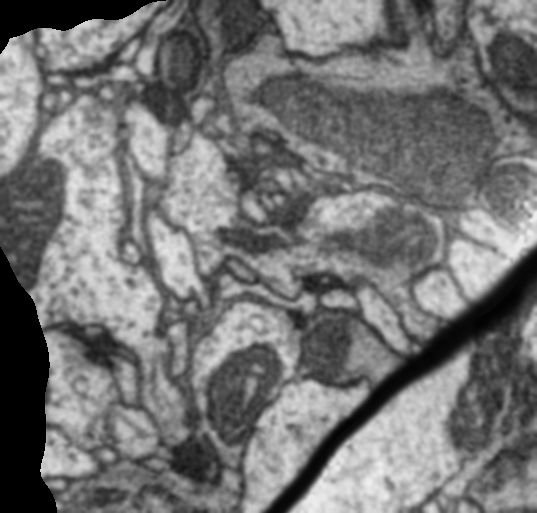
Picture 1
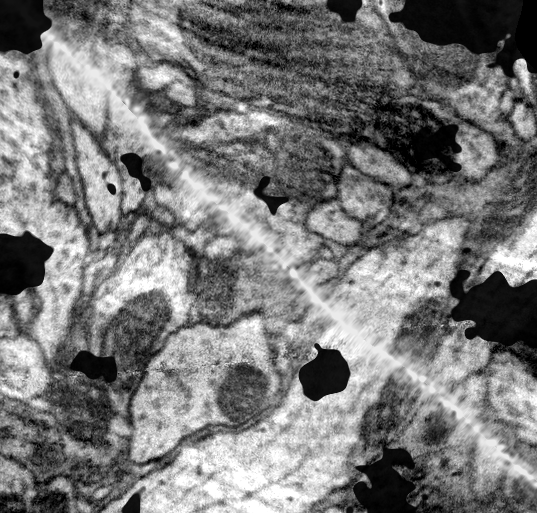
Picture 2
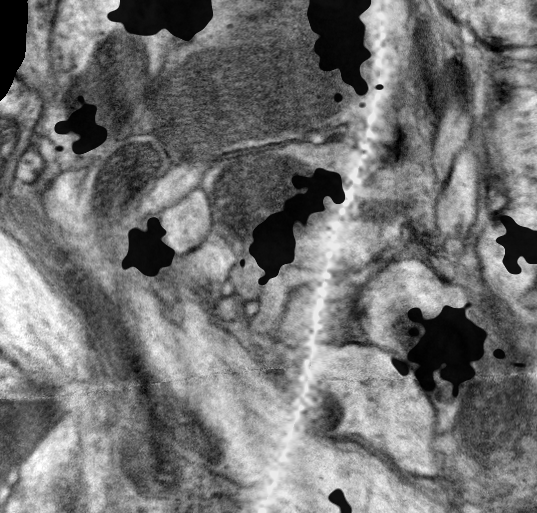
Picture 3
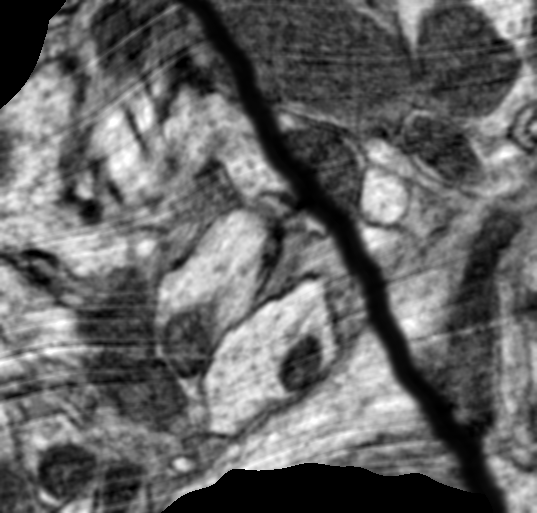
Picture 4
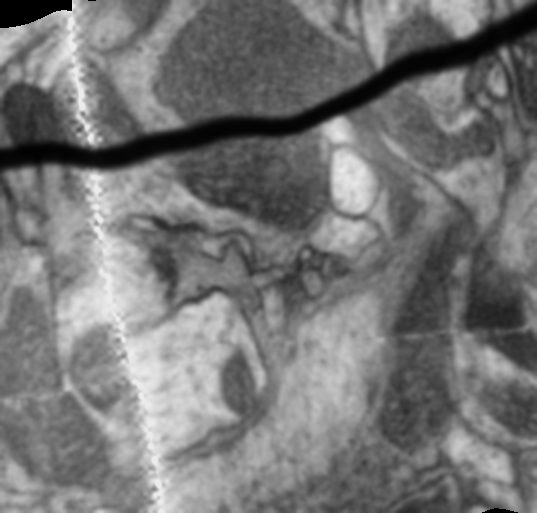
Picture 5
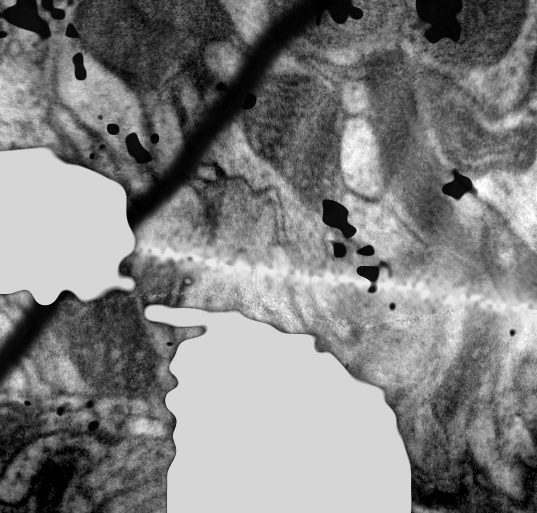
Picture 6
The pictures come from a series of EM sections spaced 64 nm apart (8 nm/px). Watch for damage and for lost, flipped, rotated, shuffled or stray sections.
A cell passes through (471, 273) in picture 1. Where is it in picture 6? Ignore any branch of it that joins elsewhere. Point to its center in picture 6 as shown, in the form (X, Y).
(359, 162)

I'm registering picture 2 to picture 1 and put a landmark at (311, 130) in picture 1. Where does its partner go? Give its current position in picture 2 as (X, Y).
(220, 60)

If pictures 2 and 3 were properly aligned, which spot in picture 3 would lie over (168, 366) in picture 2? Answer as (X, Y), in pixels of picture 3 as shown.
(391, 375)

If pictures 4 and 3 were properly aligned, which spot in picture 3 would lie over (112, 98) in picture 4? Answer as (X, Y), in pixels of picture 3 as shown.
(464, 139)

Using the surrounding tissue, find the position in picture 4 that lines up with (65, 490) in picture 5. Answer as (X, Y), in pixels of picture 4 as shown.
(154, 435)

